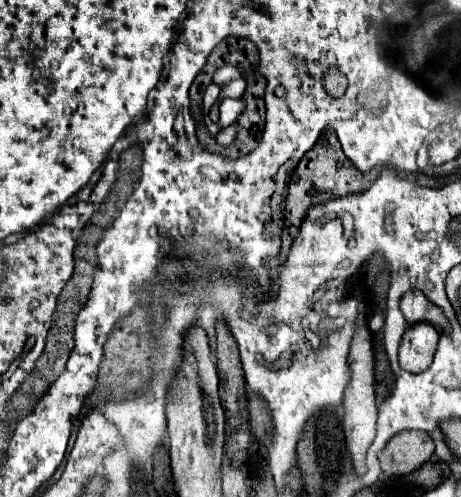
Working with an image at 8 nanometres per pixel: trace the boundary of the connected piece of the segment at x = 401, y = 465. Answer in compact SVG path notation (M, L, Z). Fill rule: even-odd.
M399 432L379 454L381 468L387 476L407 476L421 468L435 452L435 444L427 432Z

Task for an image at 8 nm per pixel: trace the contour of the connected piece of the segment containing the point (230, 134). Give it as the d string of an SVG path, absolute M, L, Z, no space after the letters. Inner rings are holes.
M232 124L227 128L222 128L217 136L217 142L220 145L229 146L237 134L237 124Z

